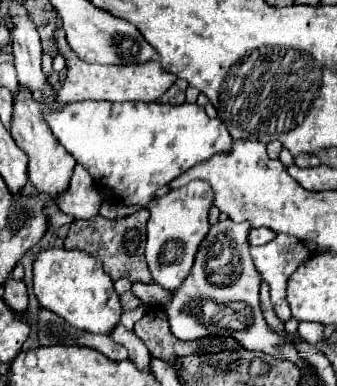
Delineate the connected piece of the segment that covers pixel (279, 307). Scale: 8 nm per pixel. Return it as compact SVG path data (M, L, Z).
M278 234L276 240L264 244L264 246L252 246L252 258L258 274L262 280L270 286L272 306L276 316L282 322L288 322L292 318L288 302L284 300L284 288L288 282L288 276L310 258L304 244L288 234Z

